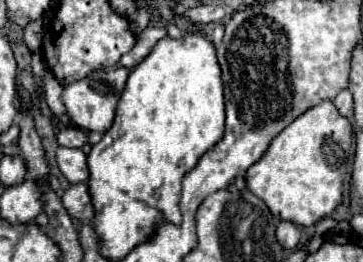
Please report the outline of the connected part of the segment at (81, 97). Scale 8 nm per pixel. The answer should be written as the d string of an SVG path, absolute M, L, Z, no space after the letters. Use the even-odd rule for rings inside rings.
M118 68L114 72L96 72L92 76L86 76L82 80L76 80L68 84L62 92L62 102L66 106L66 112L70 120L88 132L106 132L114 122L114 110L120 100L120 94L124 90L128 78L126 68Z

